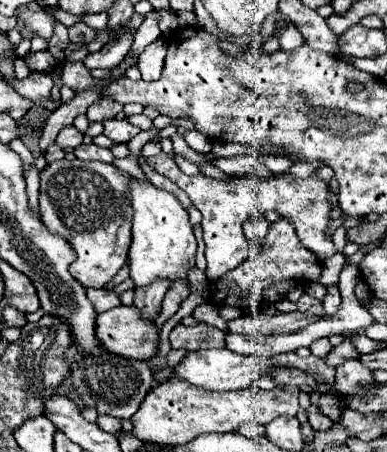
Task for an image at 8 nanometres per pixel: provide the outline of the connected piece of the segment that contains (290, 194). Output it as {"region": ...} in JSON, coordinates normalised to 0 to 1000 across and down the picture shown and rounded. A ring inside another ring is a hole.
{"region":[[[411,338],[406,347],[380,347],[380,365],[395,369],[406,383],[426,387],[432,396],[442,396],[457,414],[468,414],[488,431],[494,449],[519,467],[525,529],[535,542],[530,546],[530,573],[535,573],[530,604],[545,626],[556,626],[561,617],[571,617],[581,604],[592,604],[623,577],[638,573],[643,538],[628,515],[628,493],[654,471],[685,476],[695,467],[716,467],[726,480],[742,480],[757,493],[773,533],[793,551],[804,551],[814,564],[855,569],[860,560],[871,560],[855,524],[840,520],[840,502],[855,489],[845,409],[814,383],[793,396],[767,396],[747,383],[716,383],[690,400],[669,400],[669,396],[633,387],[633,396],[597,396],[597,405],[581,405],[581,400],[561,400],[561,396],[530,392],[530,387],[488,392],[473,378],[463,378],[452,356],[426,338]]]}

